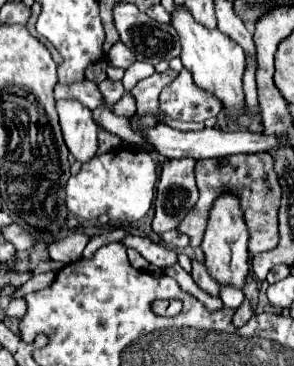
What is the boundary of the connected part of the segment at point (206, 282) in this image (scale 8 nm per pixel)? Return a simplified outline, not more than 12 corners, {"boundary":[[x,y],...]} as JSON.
{"boundary":[[192,259],[192,279],[212,297],[220,297],[220,285],[208,277],[204,263]]}

